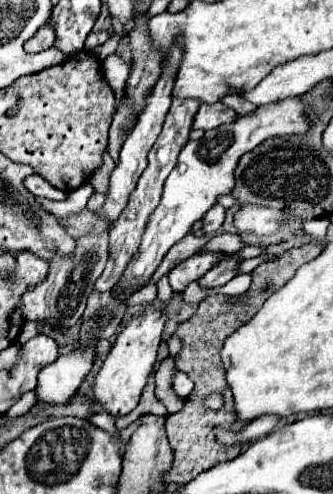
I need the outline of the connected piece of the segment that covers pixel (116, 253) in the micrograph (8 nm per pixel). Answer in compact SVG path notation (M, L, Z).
M174 97L172 99L172 107L166 115L166 121L164 121L164 129L158 137L158 141L154 143L150 155L148 155L148 167L144 169L142 177L138 180L136 189L130 193L130 199L128 199L128 205L126 205L124 211L120 213L120 217L114 221L112 229L110 229L110 257L108 257L108 263L102 271L102 275L96 279L94 283L94 291L110 291L122 277L124 269L128 267L128 263L132 261L132 257L136 255L138 247L140 247L140 241L142 241L142 235L144 235L144 227L150 219L150 213L158 207L160 203L163 185L166 181L166 177L170 175L170 171L174 169L176 165L176 157L180 153L180 149L186 145L188 141L188 133L190 133L190 125L192 125L192 119L196 115L196 109L200 107L200 99L180 99L180 97Z

